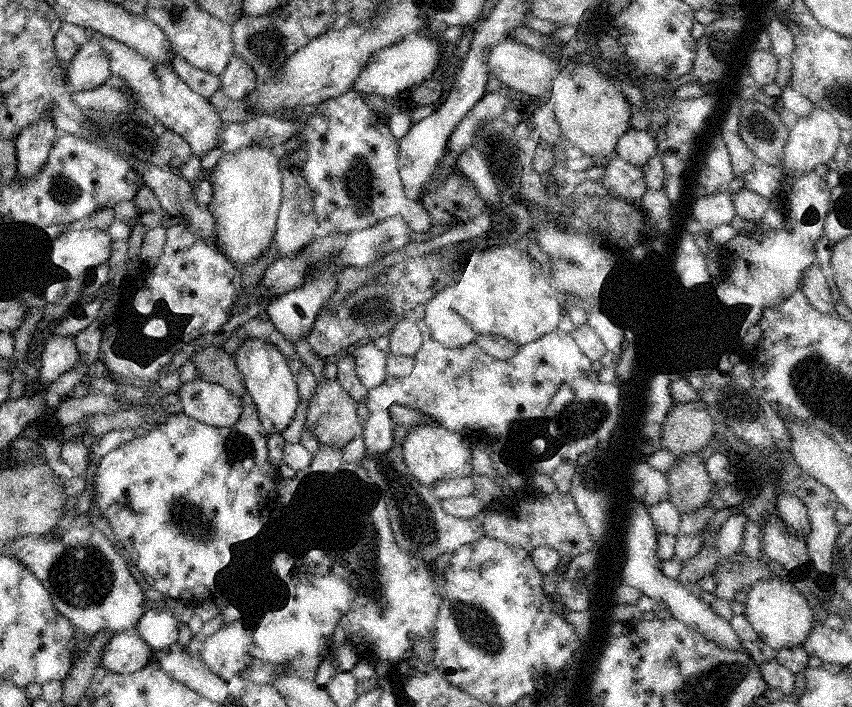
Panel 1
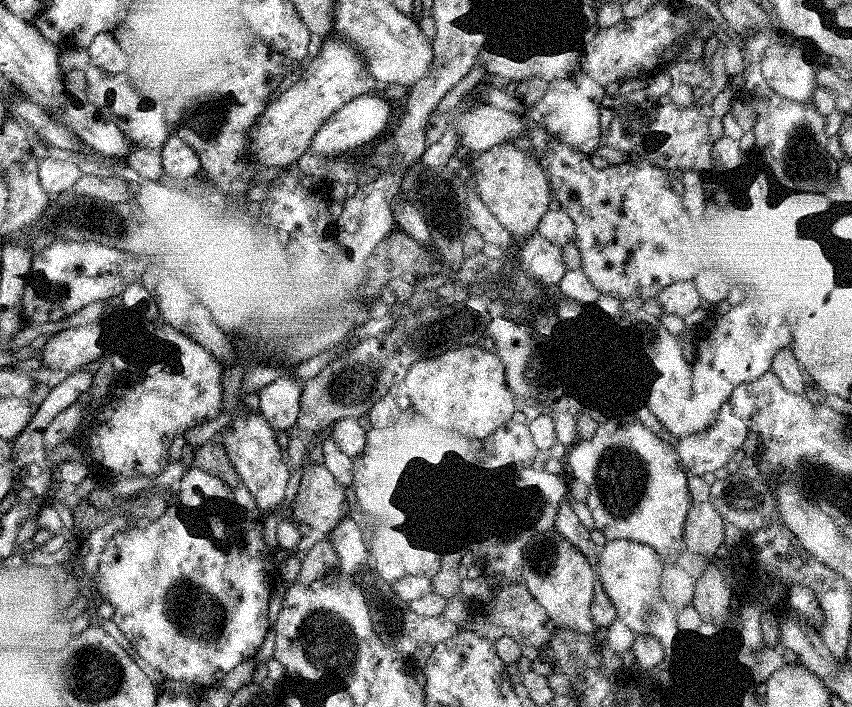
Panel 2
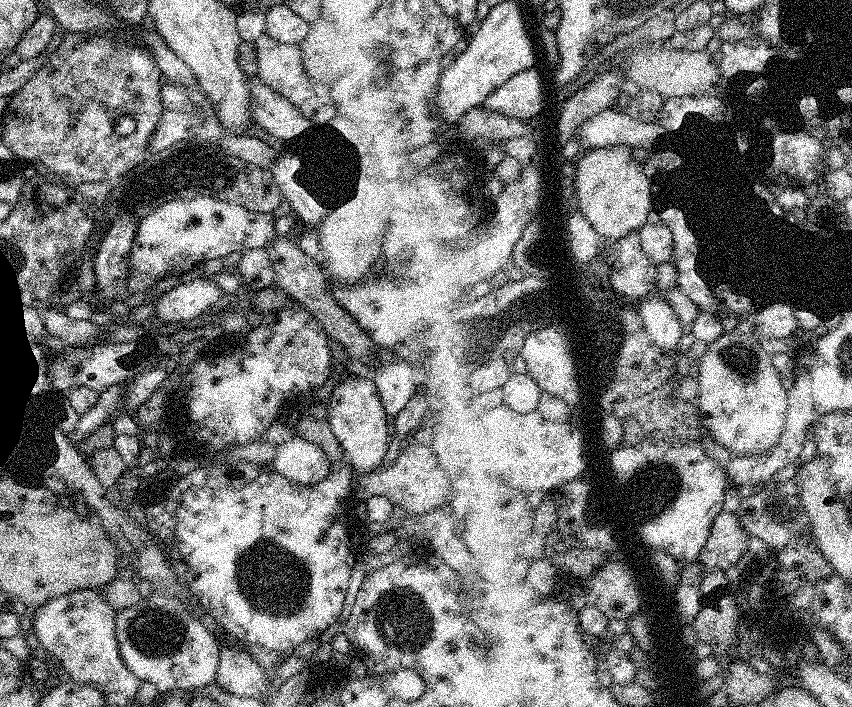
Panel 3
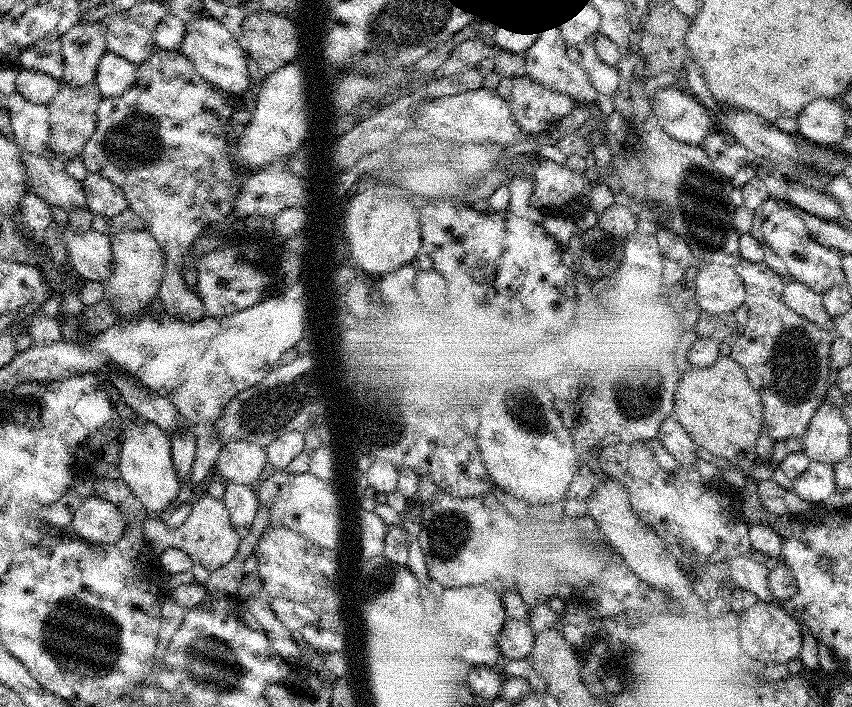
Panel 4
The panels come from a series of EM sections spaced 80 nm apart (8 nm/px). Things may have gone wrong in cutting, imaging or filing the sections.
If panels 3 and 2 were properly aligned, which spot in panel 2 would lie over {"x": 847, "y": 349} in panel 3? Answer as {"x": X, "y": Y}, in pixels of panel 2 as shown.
{"x": 744, "y": 321}

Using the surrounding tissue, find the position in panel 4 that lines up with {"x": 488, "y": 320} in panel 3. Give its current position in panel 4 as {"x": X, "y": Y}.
{"x": 285, "y": 391}

